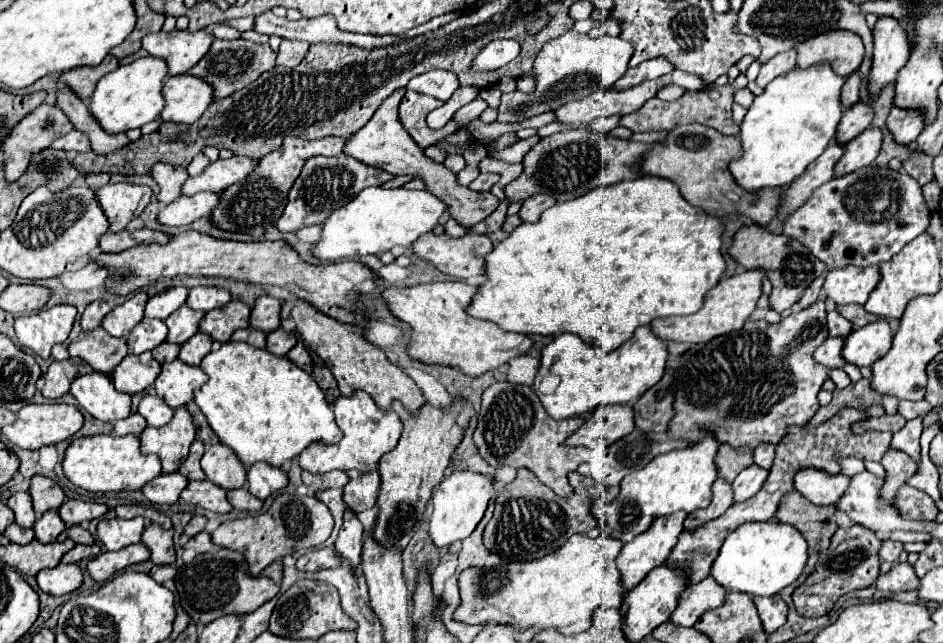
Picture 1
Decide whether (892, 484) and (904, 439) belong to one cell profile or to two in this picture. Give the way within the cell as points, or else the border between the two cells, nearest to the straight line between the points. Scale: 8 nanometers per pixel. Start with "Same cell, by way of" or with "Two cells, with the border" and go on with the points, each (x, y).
Two cells, with the border (890, 448), (899, 449), (900, 451), (907, 453), (916, 462), (916, 465), (918, 467)

